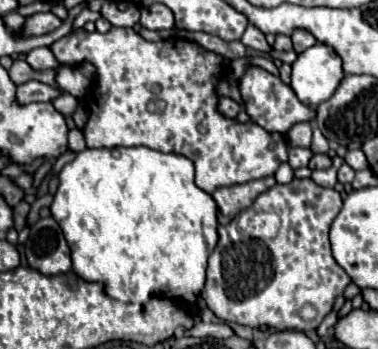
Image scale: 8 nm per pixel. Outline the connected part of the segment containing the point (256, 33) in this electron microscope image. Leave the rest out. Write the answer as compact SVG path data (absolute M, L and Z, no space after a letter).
M248 26L246 28L246 32L244 32L244 36L240 38L246 46L250 46L250 48L254 48L254 50L260 50L260 52L272 52L272 46L266 42L266 38L264 38L264 34L256 28L256 26Z

